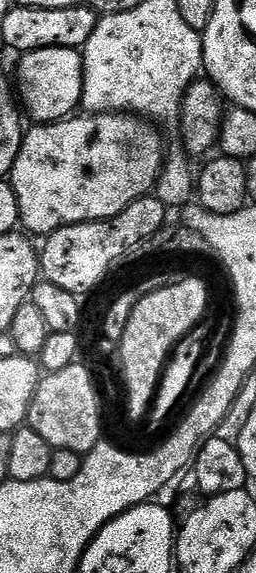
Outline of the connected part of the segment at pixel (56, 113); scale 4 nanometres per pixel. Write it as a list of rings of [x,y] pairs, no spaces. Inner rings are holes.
[[[40,48],[34,52],[23,54],[19,61],[18,81],[16,77],[18,95],[27,116],[29,118],[31,116],[33,122],[37,124],[50,124],[56,121],[63,121],[81,106],[83,95],[83,61],[79,50],[72,48]]]

